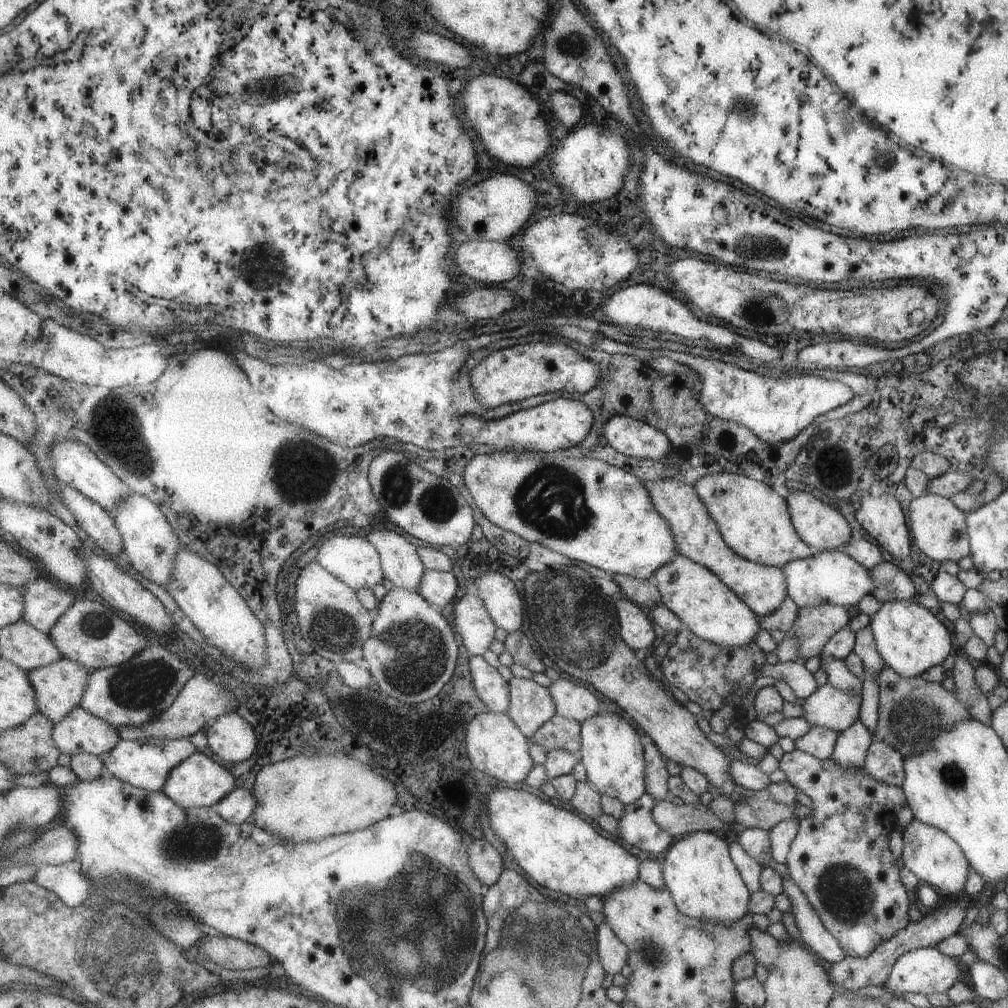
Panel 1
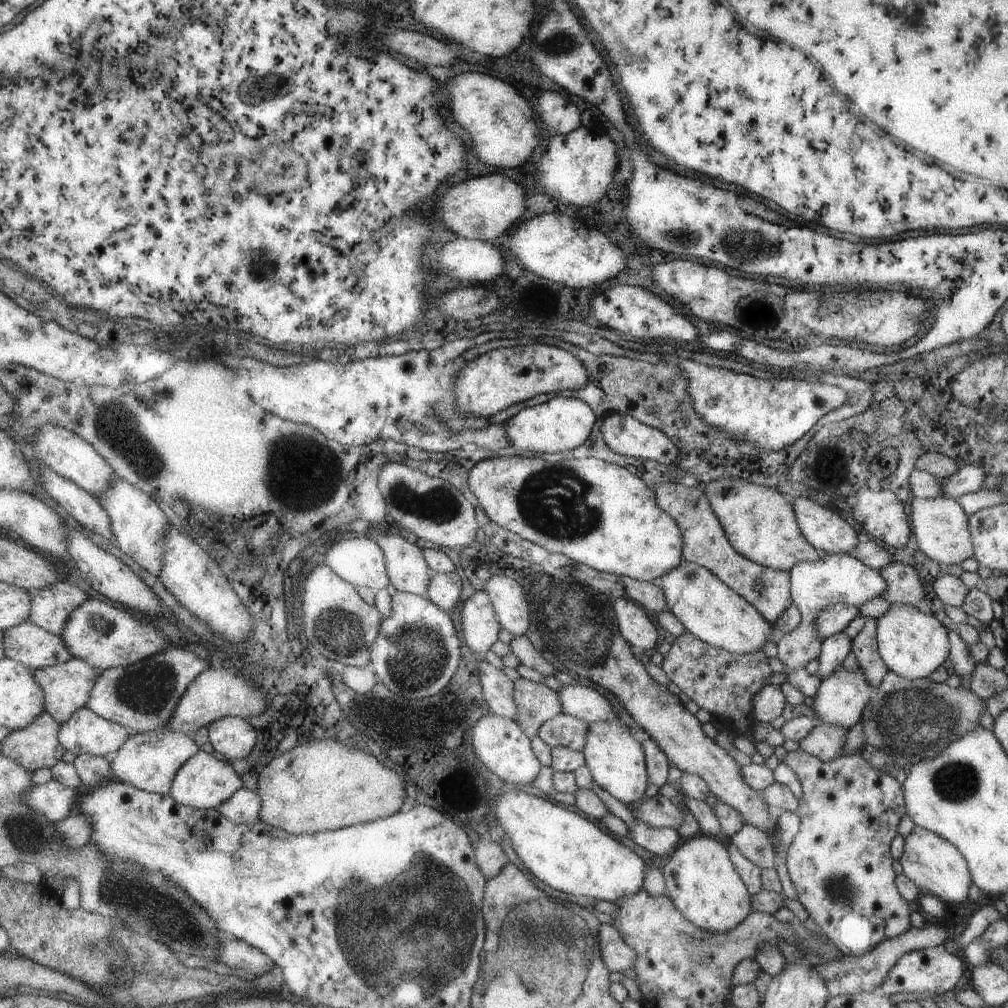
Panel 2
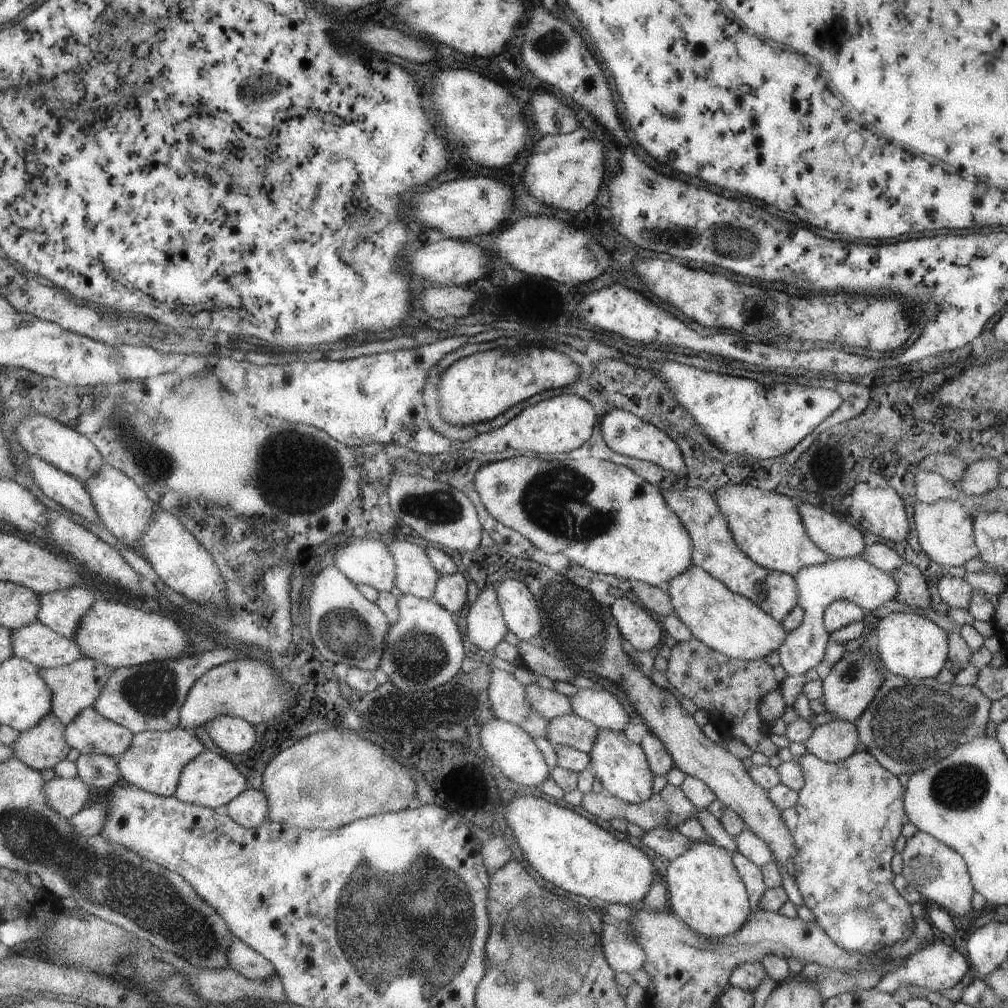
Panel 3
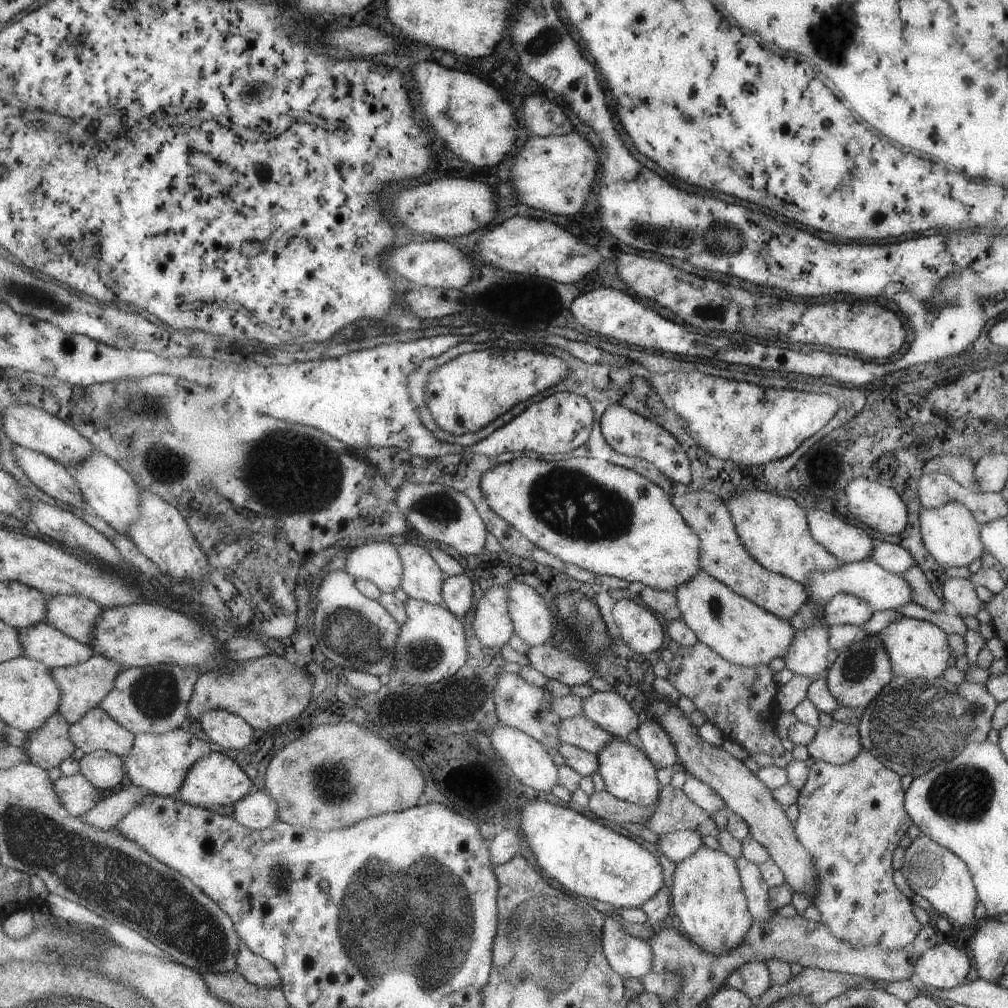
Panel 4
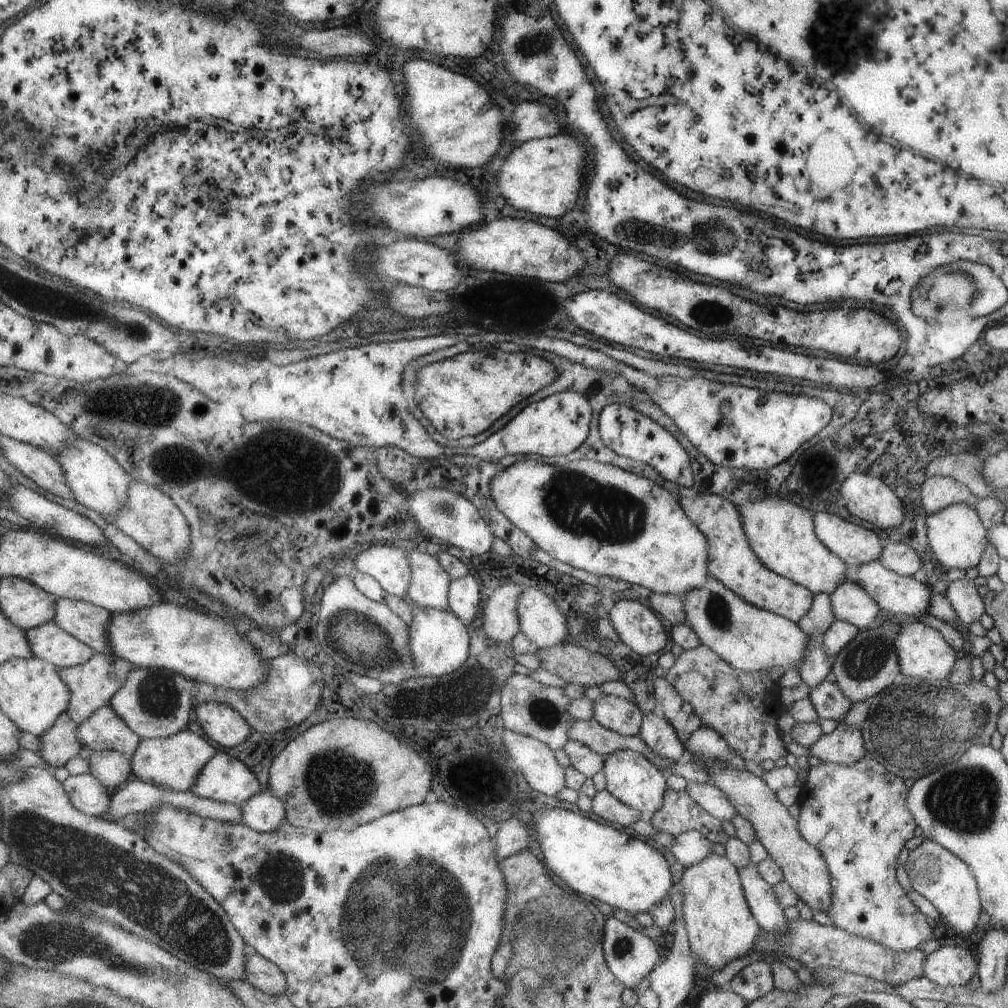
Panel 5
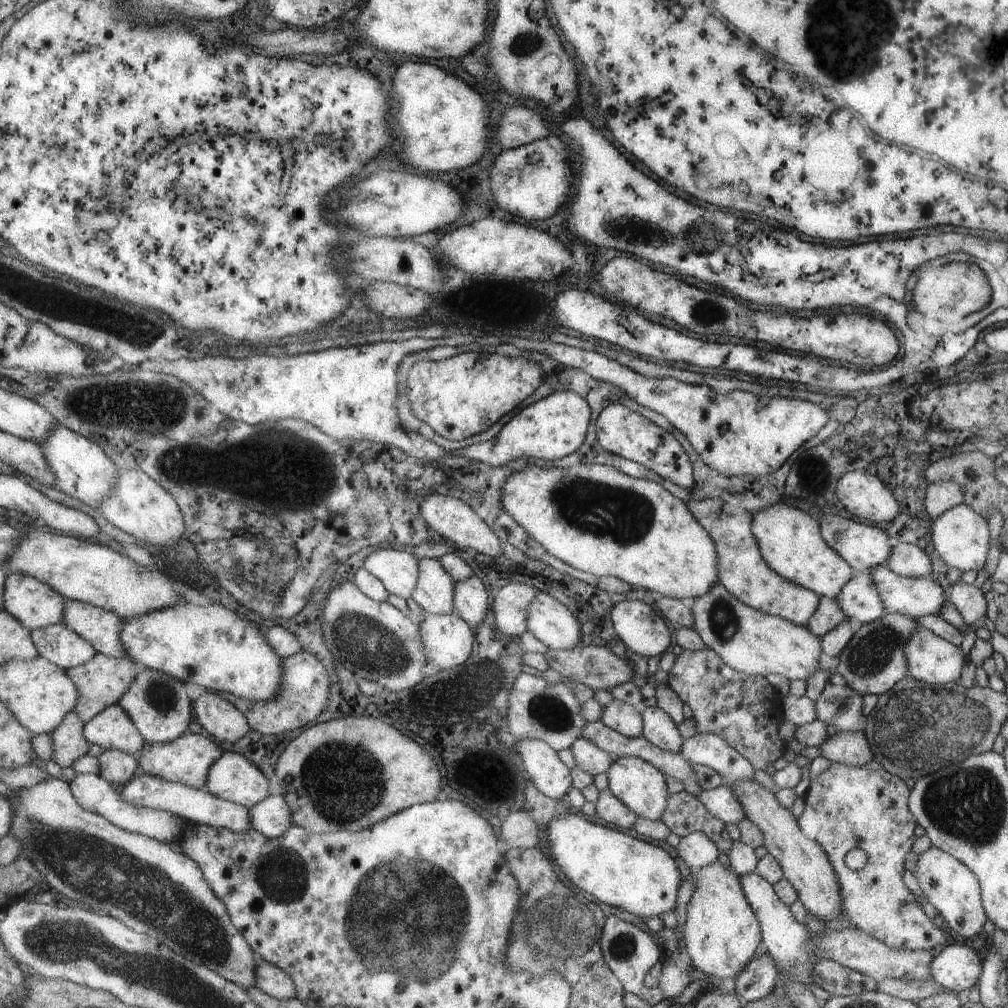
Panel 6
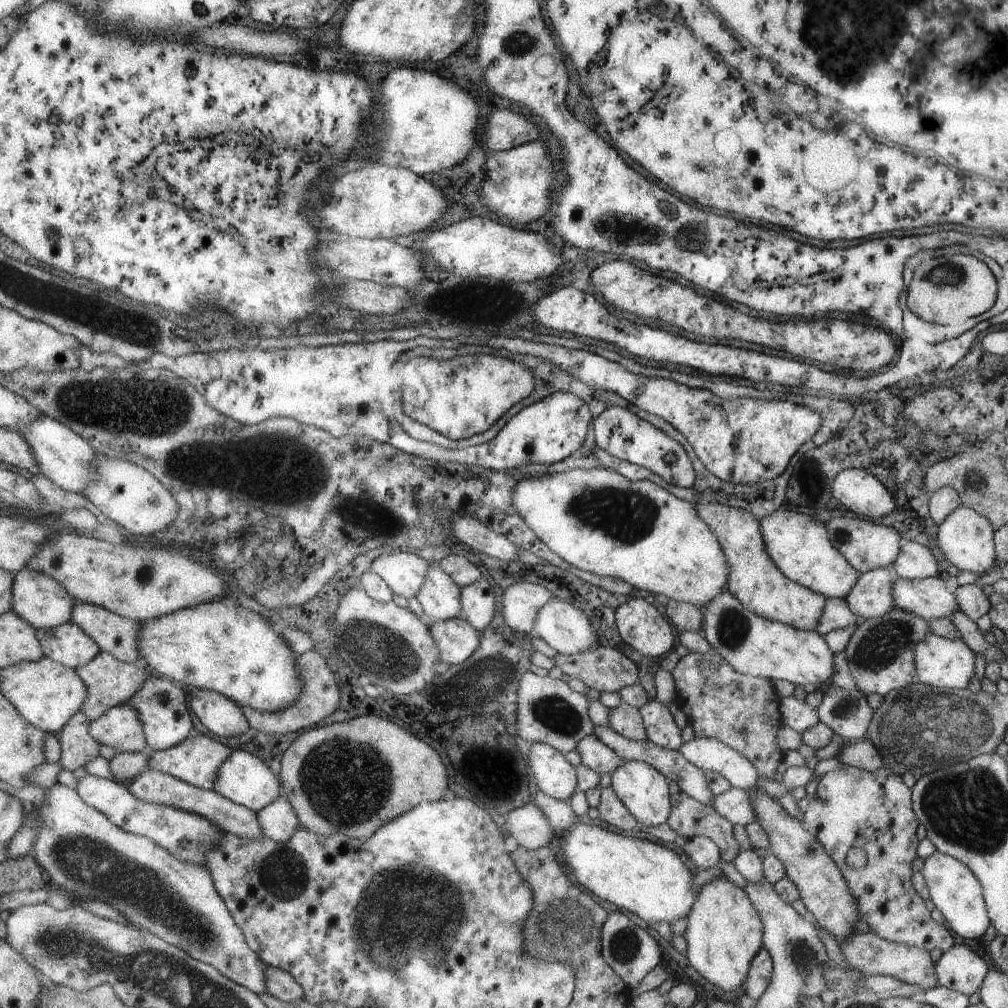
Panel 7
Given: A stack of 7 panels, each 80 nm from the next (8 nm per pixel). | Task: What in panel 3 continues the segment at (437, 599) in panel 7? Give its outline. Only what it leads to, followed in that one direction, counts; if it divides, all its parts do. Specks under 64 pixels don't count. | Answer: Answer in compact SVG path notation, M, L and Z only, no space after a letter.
M383 538L387 542L389 554L394 562L393 584L402 594L432 600L438 572L429 562L424 548L420 544L408 541Z

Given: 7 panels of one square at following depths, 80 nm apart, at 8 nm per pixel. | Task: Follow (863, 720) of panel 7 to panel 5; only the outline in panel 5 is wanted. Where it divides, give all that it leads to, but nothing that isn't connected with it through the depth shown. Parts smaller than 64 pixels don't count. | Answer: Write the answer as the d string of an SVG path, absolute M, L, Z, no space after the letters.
M825 680L811 688L808 698L815 708L817 718L831 719L837 724L844 722L845 715L853 705L843 696L843 692L839 692L837 684Z

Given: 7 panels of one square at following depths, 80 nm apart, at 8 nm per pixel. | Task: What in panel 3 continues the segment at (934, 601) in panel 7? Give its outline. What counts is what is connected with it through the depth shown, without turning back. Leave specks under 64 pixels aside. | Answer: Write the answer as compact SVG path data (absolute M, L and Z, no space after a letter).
M858 556L827 560L823 564L803 566L795 576L797 586L797 605L803 608L803 620L798 628L790 630L777 648L777 656L787 676L800 676L809 669L820 669L830 636L823 625L825 608L833 600L847 600L857 604L866 612L872 612L883 603L895 600L897 584L891 573L885 573L871 566Z

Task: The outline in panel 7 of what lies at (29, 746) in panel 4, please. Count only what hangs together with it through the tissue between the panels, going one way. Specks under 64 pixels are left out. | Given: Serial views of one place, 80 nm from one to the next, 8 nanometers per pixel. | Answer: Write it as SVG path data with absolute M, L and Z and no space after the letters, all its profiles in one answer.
M82 712L72 717L66 728L56 737L62 748L60 764L71 773L77 768L84 767L87 762L99 758L101 742L90 734L89 718Z

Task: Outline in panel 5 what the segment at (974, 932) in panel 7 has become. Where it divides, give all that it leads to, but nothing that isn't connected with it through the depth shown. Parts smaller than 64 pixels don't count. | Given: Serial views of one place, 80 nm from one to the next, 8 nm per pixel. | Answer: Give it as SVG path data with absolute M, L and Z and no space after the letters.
M924 838L917 848L909 851L904 865L911 889L937 909L943 923L965 936L978 926L977 921L982 909L977 884L967 864L933 840Z

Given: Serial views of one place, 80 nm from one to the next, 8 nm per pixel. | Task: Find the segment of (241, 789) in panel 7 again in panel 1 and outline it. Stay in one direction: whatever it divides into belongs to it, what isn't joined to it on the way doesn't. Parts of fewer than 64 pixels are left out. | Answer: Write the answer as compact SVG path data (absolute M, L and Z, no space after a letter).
M197 752L171 772L167 786L163 788L162 792L183 808L211 808L221 802L223 798L227 798L231 788L233 788L233 776L227 772L225 764L217 764L213 758Z

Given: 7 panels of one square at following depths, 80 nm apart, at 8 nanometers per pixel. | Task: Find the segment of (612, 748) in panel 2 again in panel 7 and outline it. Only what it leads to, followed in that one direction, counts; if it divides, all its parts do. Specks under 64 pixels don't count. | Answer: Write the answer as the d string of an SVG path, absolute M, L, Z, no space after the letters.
M623 761L609 775L611 776L610 786L613 788L615 796L627 808L627 812L635 818L635 822L641 826L645 826L645 828L666 823L671 812L669 803L670 793L668 781L661 773L643 762Z

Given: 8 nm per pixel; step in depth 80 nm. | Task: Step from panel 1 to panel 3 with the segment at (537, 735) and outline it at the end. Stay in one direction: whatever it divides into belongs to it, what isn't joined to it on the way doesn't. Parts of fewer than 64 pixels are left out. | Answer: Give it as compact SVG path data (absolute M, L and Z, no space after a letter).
M573 713L553 717L546 726L545 739L553 745L565 745L584 754L591 752L597 736L597 726Z

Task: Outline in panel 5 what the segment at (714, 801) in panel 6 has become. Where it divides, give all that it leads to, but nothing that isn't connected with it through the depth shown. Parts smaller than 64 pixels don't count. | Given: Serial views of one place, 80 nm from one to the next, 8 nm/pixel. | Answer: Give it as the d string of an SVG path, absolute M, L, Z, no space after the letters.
M688 782L684 792L691 796L691 800L699 804L703 811L713 816L716 820L731 822L735 818L735 808L727 800L727 796L715 784L697 784Z

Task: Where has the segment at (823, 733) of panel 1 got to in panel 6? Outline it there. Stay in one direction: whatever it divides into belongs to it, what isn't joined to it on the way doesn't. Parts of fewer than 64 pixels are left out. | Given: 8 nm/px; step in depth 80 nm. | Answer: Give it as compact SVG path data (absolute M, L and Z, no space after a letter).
M861 731L836 732L829 736L823 744L819 744L821 757L849 767L863 767L863 764L874 759L873 752Z

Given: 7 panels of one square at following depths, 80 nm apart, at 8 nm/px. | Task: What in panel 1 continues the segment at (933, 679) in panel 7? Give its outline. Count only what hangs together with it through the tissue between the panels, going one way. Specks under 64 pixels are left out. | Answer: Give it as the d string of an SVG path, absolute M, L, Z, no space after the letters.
M889 600L870 619L871 633L886 667L903 678L915 678L935 665L941 665L951 652L951 636L927 608L912 601Z

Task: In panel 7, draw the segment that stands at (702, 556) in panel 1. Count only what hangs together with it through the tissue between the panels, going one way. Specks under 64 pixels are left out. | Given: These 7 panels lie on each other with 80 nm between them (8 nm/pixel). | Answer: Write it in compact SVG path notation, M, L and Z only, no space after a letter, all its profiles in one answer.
M697 504L694 508L697 516L709 526L719 546L723 548L729 566L725 582L729 593L733 594L746 610L761 618L781 622L797 630L813 632L826 598L785 578L777 570L765 550L763 534L759 532L759 522L745 510L721 504Z

